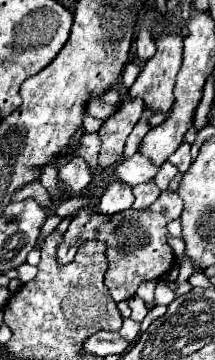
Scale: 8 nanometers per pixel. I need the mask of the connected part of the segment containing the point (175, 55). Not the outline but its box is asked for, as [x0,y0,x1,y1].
[130,31,182,113]

